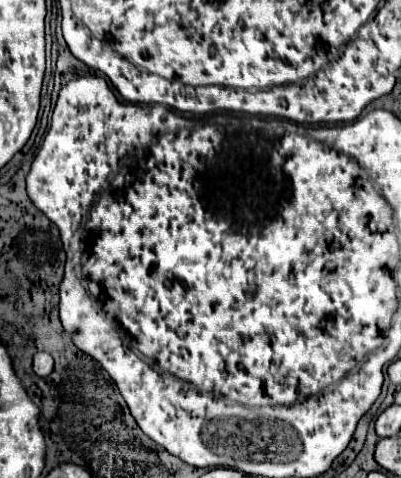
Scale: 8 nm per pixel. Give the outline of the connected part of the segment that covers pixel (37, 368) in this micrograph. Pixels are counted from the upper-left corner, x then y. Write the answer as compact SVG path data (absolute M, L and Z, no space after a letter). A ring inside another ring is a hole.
M48 353L34 355L34 373L38 377L48 377L52 373L52 367L54 367L54 359Z

